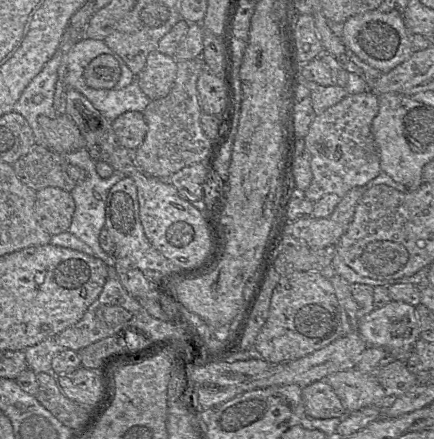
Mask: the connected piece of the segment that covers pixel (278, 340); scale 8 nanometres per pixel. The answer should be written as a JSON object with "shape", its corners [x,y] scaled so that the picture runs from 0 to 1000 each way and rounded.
{"shape":[[[677,617],[647,629],[627,667],[618,724],[585,779],[585,793],[606,820],[622,829],[668,825],[742,795],[797,763],[788,749],[783,699],[758,624],[760,620]]]}

